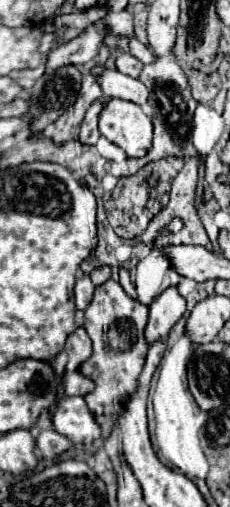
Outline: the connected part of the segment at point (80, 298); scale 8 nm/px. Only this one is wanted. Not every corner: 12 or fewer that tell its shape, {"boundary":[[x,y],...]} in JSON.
{"boundary":[[88,275],[74,287],[76,307],[84,311],[92,301],[94,285]]}

